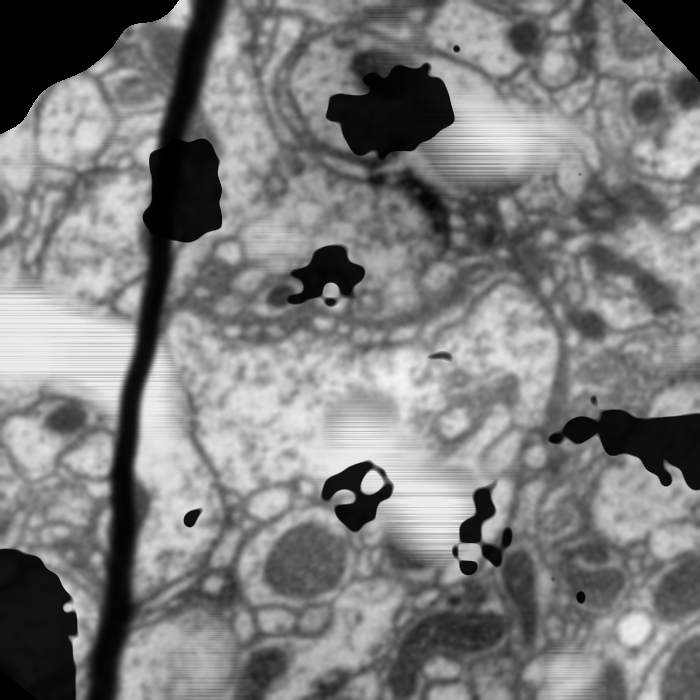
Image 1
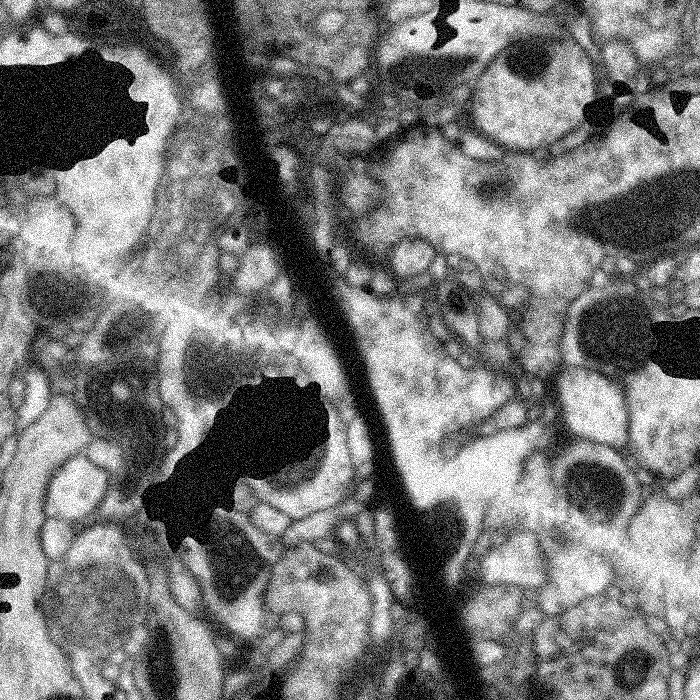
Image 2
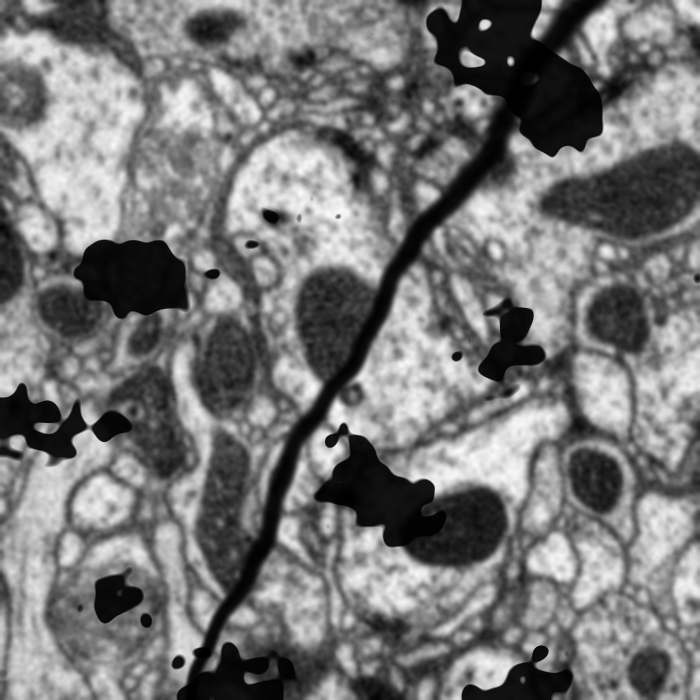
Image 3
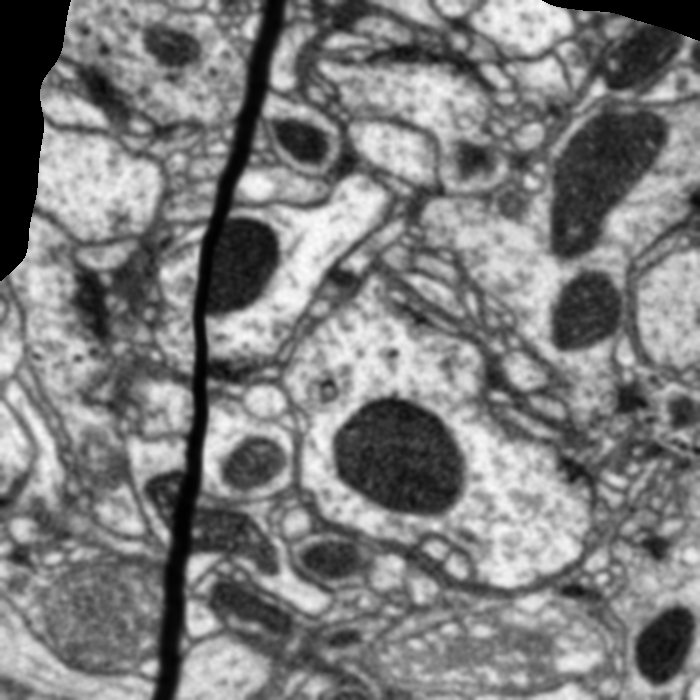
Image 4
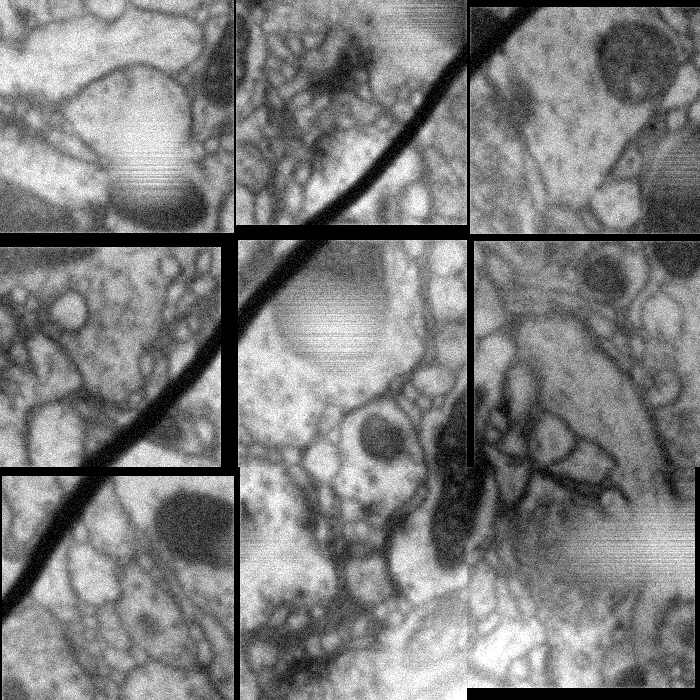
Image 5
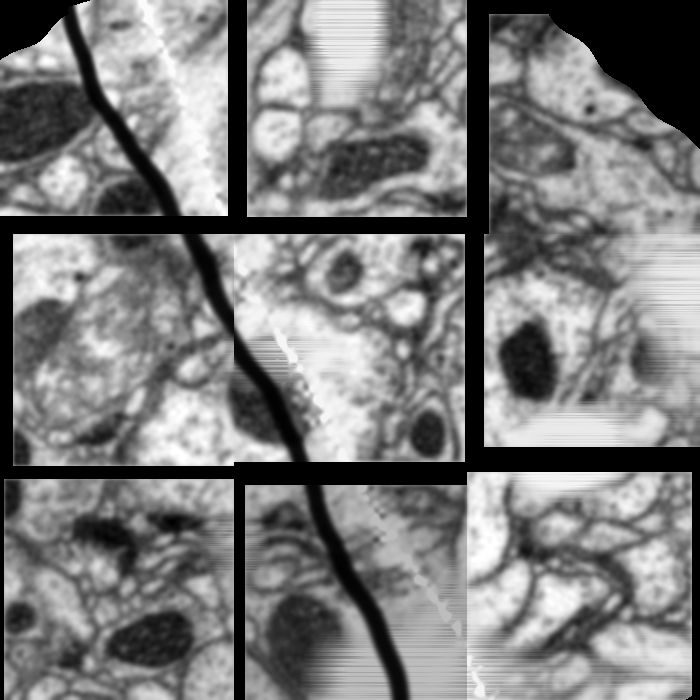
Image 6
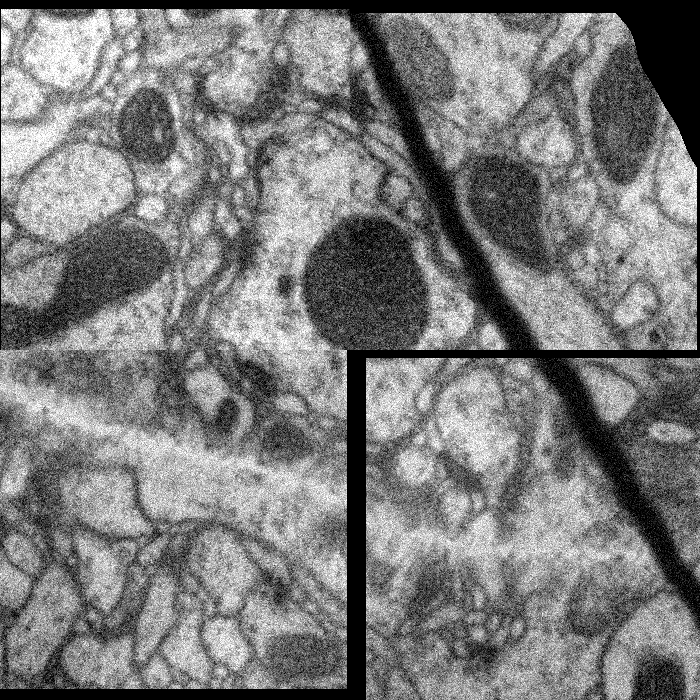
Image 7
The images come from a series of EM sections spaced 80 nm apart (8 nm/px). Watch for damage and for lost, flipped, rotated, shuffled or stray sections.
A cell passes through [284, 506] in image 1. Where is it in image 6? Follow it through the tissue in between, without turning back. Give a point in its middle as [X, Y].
[408, 307]

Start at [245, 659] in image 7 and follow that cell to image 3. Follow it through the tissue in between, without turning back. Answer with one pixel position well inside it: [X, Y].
[552, 556]

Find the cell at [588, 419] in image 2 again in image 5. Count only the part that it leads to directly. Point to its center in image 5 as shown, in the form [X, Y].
[56, 432]

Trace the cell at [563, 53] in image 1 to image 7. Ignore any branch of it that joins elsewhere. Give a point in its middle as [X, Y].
[125, 18]

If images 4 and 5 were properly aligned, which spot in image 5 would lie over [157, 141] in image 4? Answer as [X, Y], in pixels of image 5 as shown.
[114, 684]

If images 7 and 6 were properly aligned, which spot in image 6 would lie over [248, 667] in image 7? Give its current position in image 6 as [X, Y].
[670, 409]

